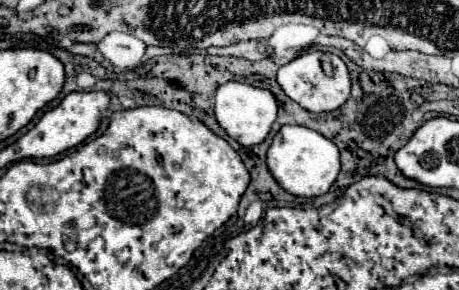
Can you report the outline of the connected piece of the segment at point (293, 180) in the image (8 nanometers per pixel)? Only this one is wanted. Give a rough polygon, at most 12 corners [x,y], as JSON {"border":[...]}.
{"border":[[283,125],[267,167],[291,195],[319,197],[341,169],[337,145]]}

